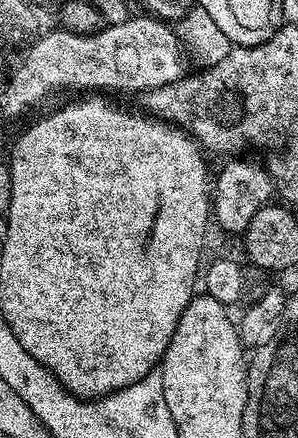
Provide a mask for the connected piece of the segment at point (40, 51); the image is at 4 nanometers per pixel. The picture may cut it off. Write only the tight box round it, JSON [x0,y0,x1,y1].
[16,16,184,103]

